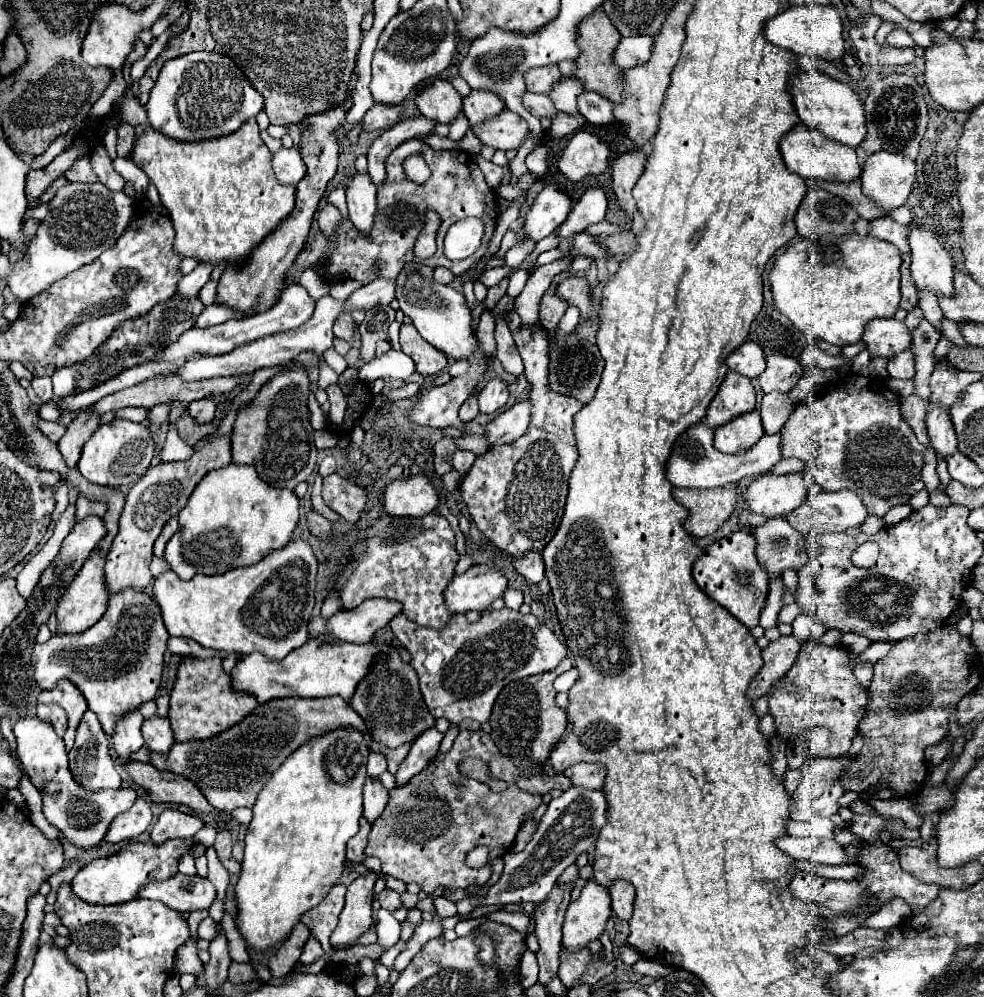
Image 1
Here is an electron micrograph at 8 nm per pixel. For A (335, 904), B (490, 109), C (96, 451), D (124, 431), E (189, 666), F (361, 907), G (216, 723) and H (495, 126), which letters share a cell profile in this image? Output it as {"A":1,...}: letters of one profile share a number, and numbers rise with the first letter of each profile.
{"A":1,"B":2,"C":3,"D":3,"E":4,"F":5,"G":4,"H":6}

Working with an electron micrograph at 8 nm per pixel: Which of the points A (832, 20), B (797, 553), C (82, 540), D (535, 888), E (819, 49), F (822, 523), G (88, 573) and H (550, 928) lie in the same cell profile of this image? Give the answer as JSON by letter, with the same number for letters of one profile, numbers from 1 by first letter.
{"A":1,"B":2,"C":3,"D":4,"E":1,"F":5,"G":6,"H":7}

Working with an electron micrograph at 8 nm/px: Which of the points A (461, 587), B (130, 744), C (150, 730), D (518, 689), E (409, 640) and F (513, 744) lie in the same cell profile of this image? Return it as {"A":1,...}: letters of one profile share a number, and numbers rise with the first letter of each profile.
{"A":1,"B":2,"C":3,"D":4,"E":5,"F":4}

